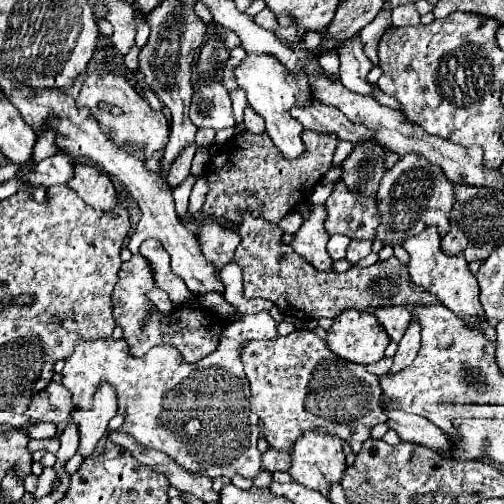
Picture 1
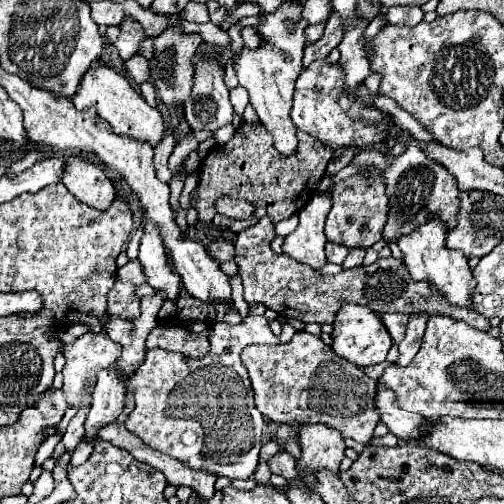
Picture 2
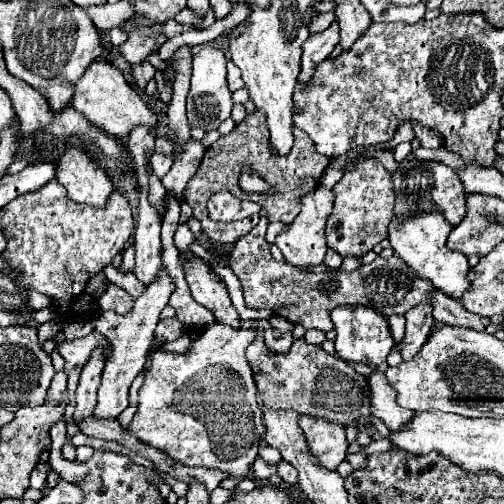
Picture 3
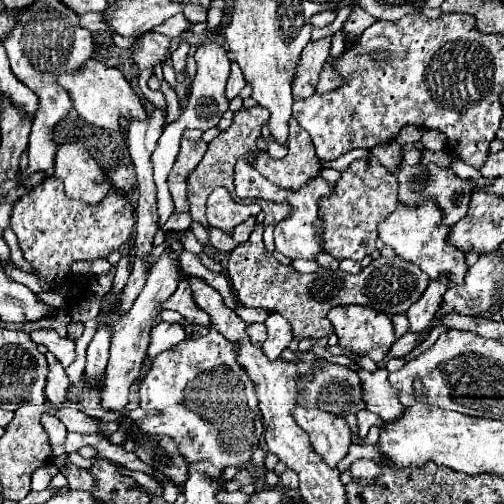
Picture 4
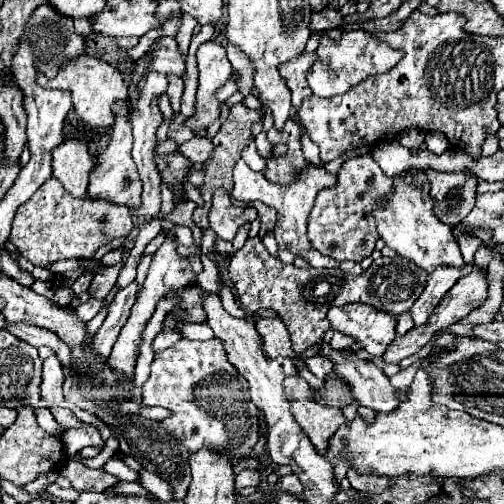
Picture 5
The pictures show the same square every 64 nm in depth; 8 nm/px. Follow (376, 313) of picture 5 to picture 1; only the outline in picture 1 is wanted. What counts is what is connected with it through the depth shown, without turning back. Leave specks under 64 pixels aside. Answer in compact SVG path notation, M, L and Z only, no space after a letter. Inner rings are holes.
M350 308L334 320L326 342L340 358L366 366L384 358L390 338L376 316Z

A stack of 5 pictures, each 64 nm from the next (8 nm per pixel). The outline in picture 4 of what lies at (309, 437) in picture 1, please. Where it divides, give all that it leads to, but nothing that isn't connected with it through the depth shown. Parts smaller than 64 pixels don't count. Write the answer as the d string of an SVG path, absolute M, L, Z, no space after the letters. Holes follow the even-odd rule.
M294 406L292 418L310 436L316 454L328 464L336 466L348 452L350 446L350 426L344 418L332 416L330 412L306 406Z

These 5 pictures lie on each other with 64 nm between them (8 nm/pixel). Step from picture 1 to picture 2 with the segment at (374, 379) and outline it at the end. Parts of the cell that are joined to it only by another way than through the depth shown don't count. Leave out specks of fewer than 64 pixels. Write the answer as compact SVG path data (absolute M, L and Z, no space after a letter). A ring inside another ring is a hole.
M296 332L288 344L250 344L242 352L242 362L250 372L256 408L266 418L282 424L278 436L288 438L292 432L288 426L296 420L298 424L326 424L364 446L372 440L374 426L380 422L374 410L376 380L340 358L318 336Z

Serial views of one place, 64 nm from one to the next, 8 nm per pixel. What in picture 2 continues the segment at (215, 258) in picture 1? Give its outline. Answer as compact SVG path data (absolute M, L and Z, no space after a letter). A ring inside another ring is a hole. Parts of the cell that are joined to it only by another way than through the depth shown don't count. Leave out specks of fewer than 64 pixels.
M218 240L218 242L212 242L208 246L208 252L212 258L216 258L218 262L226 262L226 260L232 260L234 258L234 246L228 242L228 240Z

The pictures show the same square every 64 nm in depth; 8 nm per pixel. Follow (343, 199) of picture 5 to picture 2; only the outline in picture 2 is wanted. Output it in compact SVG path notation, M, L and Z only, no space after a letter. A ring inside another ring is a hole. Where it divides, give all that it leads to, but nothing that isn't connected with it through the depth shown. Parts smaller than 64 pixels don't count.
M368 166L358 174L336 182L330 190L332 210L326 218L326 238L334 244L344 244L348 248L370 248L374 242L382 240L382 230L388 220L388 194L384 184L384 172L376 166Z

